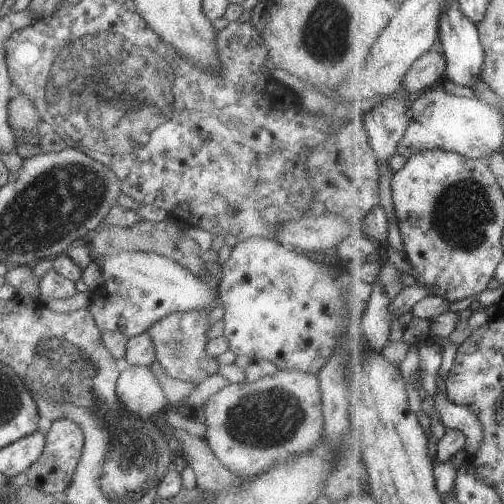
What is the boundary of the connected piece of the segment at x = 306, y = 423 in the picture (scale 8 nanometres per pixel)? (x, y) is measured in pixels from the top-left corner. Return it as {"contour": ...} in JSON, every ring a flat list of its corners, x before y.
{"contour":[[278,370,250,383,229,383,209,396,201,408,205,424,205,441,227,470,238,477,253,478,275,464,291,460,301,452,309,452,322,438,323,418,321,394,316,374,301,370]]}

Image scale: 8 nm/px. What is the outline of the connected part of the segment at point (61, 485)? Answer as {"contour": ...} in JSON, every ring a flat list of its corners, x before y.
{"contour":[[54,419,45,435,45,444,39,458,26,470,27,483,31,488,37,488,45,494,59,494,71,482,73,470,84,444,83,434,78,424,72,420]]}

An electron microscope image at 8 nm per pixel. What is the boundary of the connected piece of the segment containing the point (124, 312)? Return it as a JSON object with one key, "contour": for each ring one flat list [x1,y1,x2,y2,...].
{"contour":[[93,250,88,253,104,280,105,295,92,295,91,304,87,306,100,331,120,332,129,338,145,332,152,322,167,314,207,308,209,302,218,298,215,288,166,256,147,251,117,252,107,256]]}

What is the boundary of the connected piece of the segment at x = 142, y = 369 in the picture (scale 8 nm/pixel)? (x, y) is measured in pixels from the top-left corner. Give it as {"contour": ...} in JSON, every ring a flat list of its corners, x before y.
{"contour":[[125,366,118,373,115,396,125,413,137,418,153,418,170,406,149,366]]}

